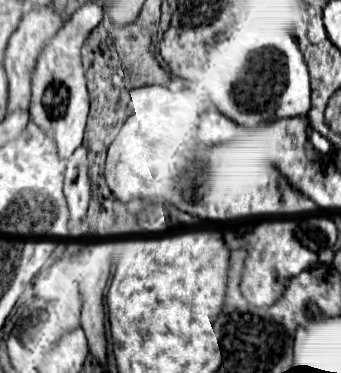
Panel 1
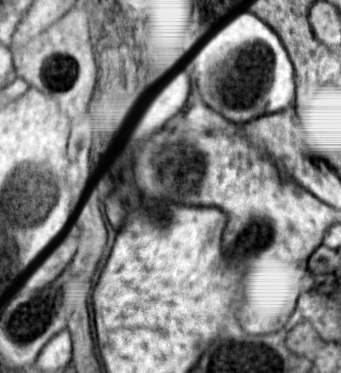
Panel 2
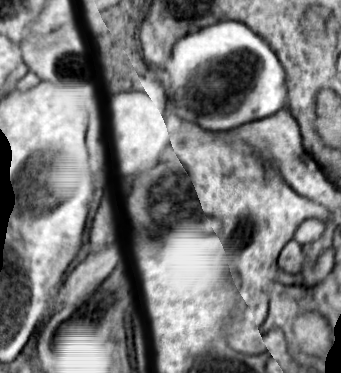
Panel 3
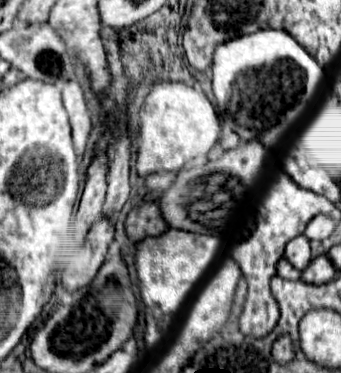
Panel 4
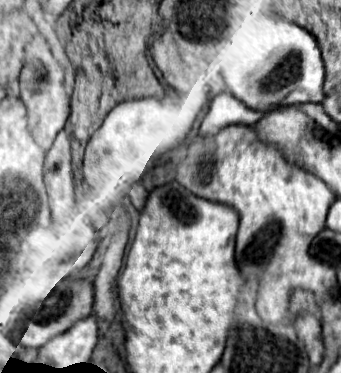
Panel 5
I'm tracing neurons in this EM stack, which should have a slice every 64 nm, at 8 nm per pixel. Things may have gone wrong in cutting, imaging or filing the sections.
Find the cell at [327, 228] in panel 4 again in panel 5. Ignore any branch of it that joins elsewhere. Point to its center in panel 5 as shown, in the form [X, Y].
[340, 216]

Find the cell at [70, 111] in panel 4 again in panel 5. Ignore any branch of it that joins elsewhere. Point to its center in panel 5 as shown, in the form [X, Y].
[58, 183]

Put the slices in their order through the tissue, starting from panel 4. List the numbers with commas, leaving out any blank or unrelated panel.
4, 3, 2, 1, 5

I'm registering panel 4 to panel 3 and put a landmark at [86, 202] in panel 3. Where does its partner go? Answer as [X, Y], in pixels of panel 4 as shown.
[70, 200]

